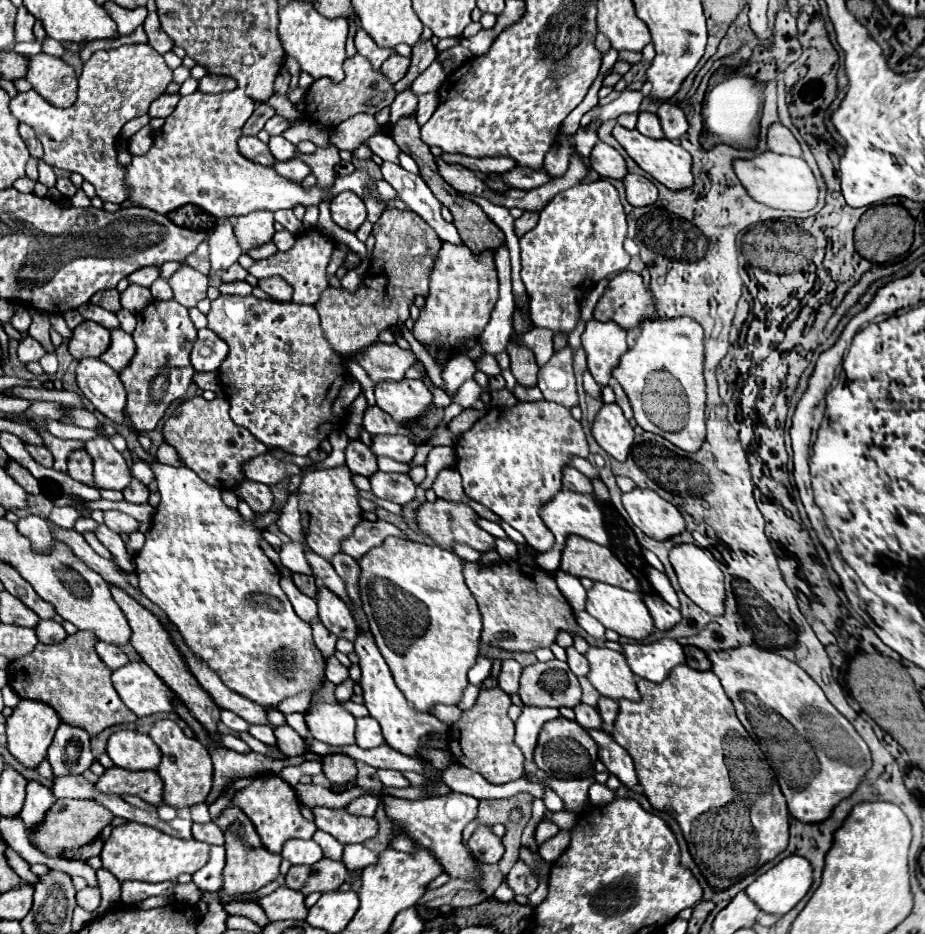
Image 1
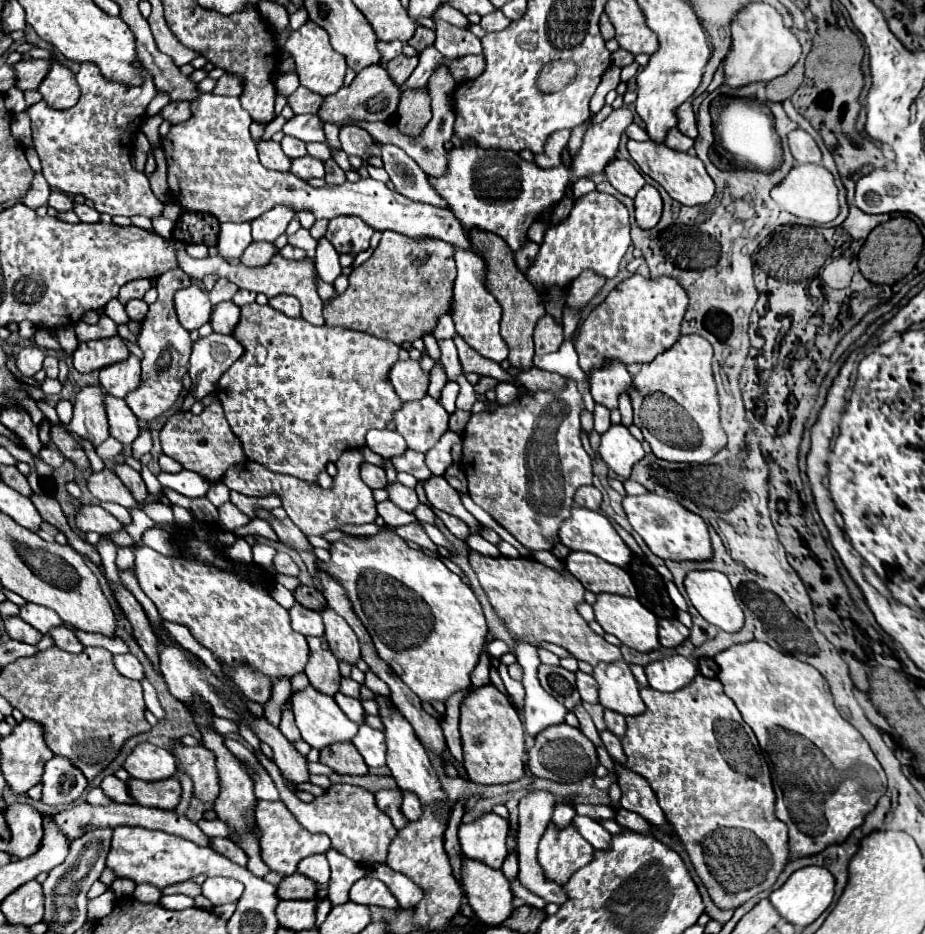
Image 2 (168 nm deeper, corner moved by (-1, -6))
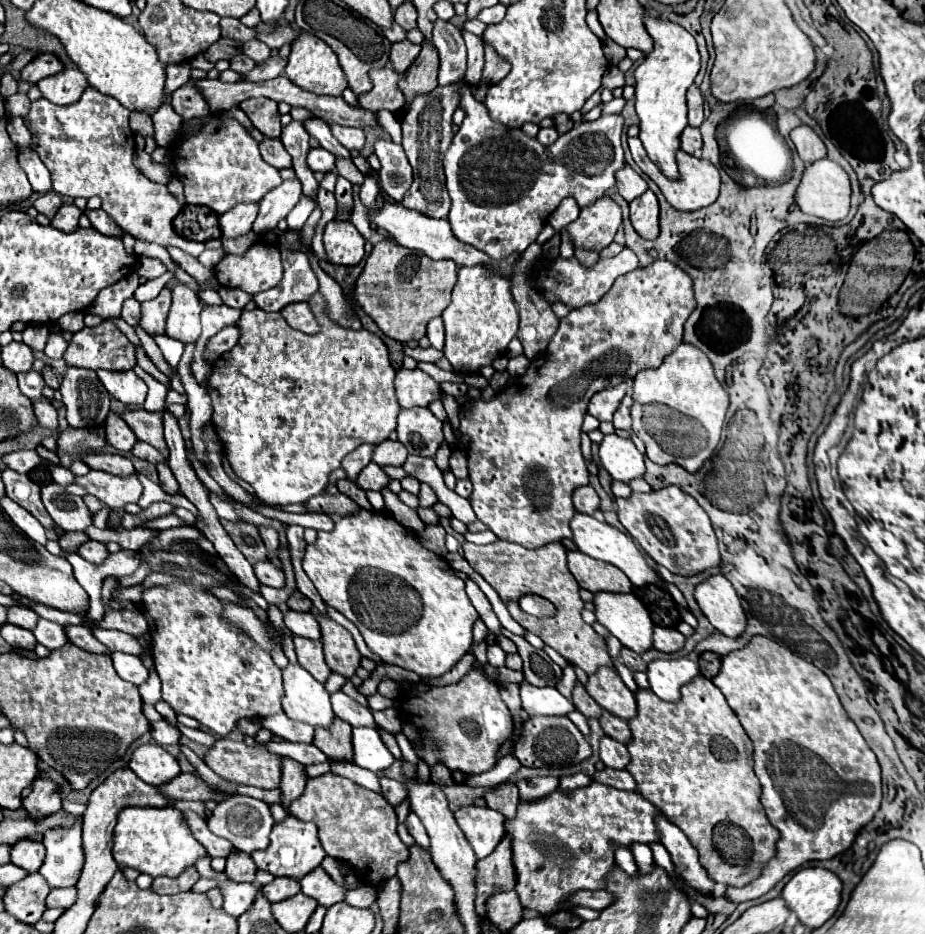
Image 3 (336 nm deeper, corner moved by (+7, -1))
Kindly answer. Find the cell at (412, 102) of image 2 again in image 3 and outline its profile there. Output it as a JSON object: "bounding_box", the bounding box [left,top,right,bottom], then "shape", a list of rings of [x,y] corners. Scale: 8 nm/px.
{"bounding_box":[401,42,439,104],"shape":[[[431,42],[421,44],[421,54],[409,66],[409,70],[401,76],[401,92],[405,94],[407,104],[417,94],[427,94],[437,86],[437,72],[439,72],[439,52]]]}

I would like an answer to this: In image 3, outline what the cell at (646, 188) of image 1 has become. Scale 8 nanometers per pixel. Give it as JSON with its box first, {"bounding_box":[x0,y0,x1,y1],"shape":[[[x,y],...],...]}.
{"bounding_box":[631,190,659,240],"shape":[[[651,190],[631,204],[631,224],[635,232],[645,240],[655,240],[659,236],[659,204]]]}

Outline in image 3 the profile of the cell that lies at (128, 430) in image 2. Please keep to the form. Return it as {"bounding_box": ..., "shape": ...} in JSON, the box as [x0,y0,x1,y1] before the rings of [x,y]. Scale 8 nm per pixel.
{"bounding_box":[105,412,137,452],"shape":[[[111,412],[111,414],[107,416],[107,420],[105,420],[105,428],[107,428],[107,430],[105,430],[105,432],[107,432],[107,442],[109,442],[113,448],[117,448],[117,450],[121,450],[121,452],[131,452],[131,450],[133,450],[137,438],[135,438],[133,430],[129,430],[129,426],[121,420],[119,414]]]}

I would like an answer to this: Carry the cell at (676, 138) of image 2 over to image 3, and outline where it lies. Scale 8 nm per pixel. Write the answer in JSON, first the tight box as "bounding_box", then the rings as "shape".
{"bounding_box":[681,126,703,154],"shape":[[[687,126],[681,134],[681,148],[687,152],[687,154],[695,154],[695,150],[701,150],[703,146],[703,140],[701,140],[701,132],[699,128],[693,128],[693,126]]]}

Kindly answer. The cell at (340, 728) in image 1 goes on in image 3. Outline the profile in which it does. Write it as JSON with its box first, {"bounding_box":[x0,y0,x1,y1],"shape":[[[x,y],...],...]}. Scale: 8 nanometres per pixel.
{"bounding_box":[283,664,335,728],"shape":[[[289,664],[283,670],[283,682],[283,712],[291,720],[323,728],[329,726],[329,722],[333,722],[335,714],[325,686],[317,682],[303,666]]]}

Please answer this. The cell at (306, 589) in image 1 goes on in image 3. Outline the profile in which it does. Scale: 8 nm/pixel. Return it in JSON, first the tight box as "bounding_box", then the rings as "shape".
{"bounding_box":[287,590,311,612],"shape":[[[295,590],[287,600],[287,608],[289,610],[299,610],[299,612],[311,612],[311,602],[299,590]]]}

